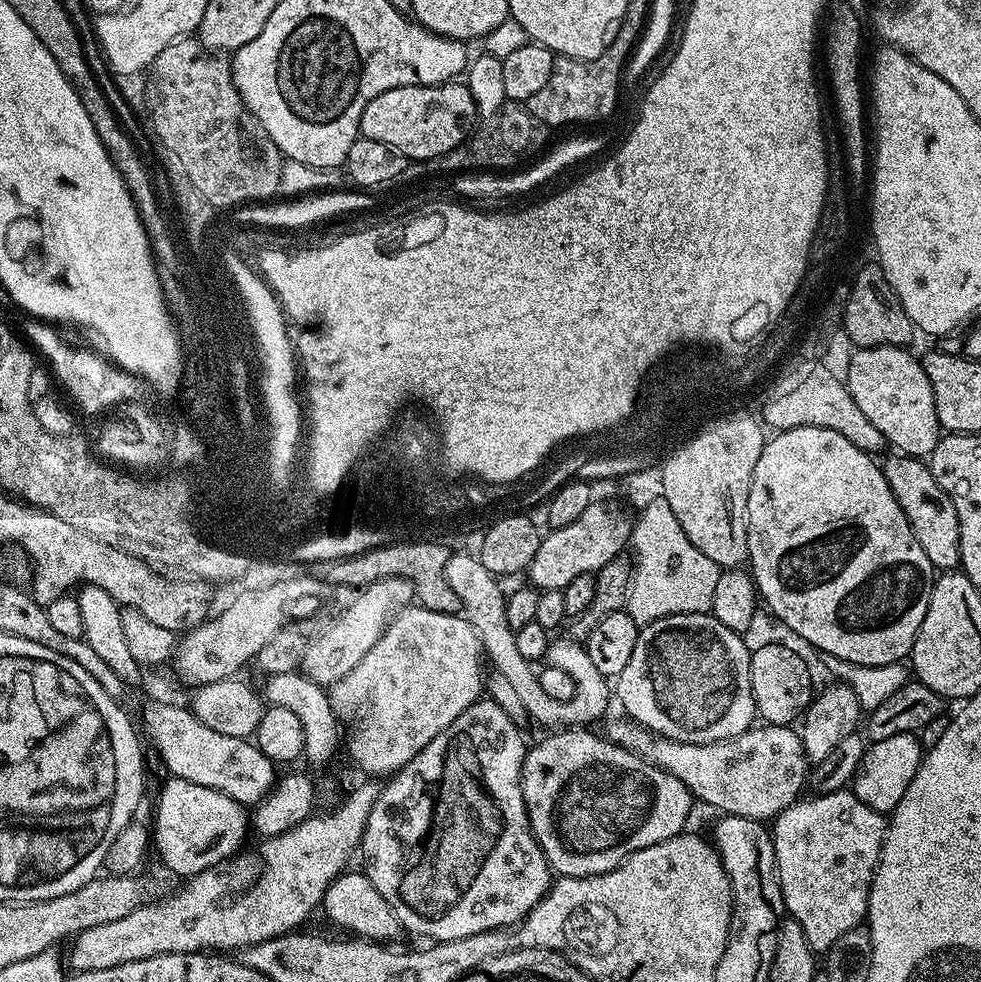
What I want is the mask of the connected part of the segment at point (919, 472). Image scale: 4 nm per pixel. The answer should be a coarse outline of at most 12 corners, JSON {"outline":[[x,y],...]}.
{"outline":[[927,463],[882,467],[933,569],[960,562],[958,510]]}

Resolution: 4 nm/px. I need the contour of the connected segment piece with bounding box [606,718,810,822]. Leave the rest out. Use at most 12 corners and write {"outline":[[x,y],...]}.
{"outline":[[631,719],[607,739],[717,813],[768,822],[805,791],[795,727],[687,744]]}

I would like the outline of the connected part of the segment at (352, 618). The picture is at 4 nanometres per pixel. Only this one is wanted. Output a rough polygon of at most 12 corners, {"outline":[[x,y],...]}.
{"outline":[[404,578],[368,584],[306,645],[300,670],[330,688],[403,607]]}

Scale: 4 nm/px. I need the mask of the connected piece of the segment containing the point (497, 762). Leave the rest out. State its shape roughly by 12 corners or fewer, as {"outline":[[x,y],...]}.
{"outline":[[502,706],[379,789],[358,852],[405,933],[508,930],[552,887]]}

